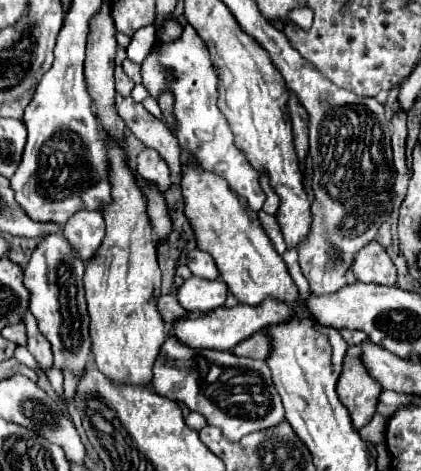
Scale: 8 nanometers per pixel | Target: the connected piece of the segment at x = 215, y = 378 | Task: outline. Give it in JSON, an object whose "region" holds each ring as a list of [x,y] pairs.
{"region":[[[167,337],[153,365],[151,385],[159,395],[185,403],[189,411],[201,413],[209,425],[221,429],[229,443],[237,443],[249,433],[265,431],[285,421],[281,395],[273,387],[267,363],[259,359],[233,357],[231,351],[191,349],[175,337]]]}

